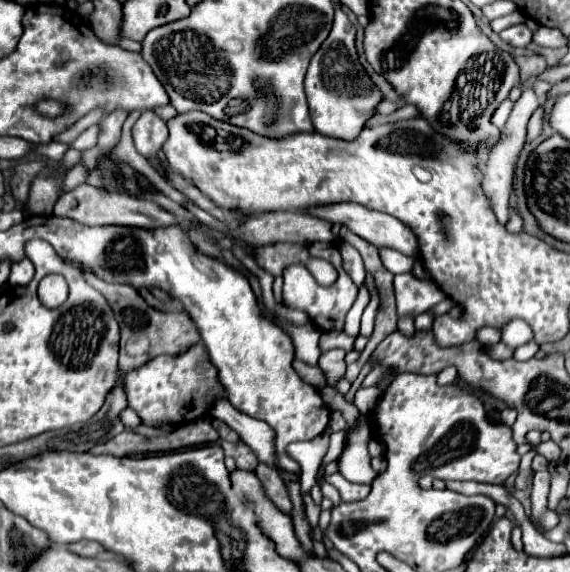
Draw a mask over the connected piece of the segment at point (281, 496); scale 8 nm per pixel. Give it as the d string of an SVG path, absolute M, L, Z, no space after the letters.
M259 463L259 471L257 477L261 479L265 491L267 491L267 497L283 511L283 513L291 513L293 509L293 503L289 501L289 493L285 489L285 481L281 481L281 475L277 473L277 469L273 469L271 465L265 465L265 463Z

